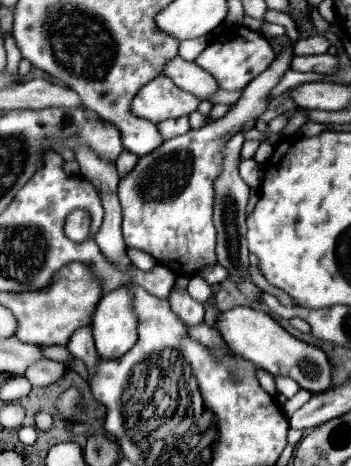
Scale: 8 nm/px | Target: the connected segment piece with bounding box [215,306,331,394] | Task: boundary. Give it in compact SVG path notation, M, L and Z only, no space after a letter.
M235 306L227 312L221 312L217 318L215 328L227 342L227 346L241 358L251 360L257 368L267 370L269 374L285 374L297 380L297 384L313 394L325 392L331 388L331 372L329 362L323 350L305 344L297 338L293 338L289 332L285 332L269 314L261 310L253 310L249 306Z

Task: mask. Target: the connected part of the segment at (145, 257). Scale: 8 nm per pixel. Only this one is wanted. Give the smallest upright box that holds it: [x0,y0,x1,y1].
[127,248,157,270]

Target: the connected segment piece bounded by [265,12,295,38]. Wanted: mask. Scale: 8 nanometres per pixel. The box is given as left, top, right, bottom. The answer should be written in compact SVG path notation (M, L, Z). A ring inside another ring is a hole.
M265 12L265 22L273 22L273 24L283 24L287 28L287 34L295 38L295 24L291 22L291 18L285 12Z

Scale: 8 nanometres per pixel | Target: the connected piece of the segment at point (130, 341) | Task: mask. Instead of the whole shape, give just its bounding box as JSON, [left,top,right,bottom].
[93,288,137,360]

